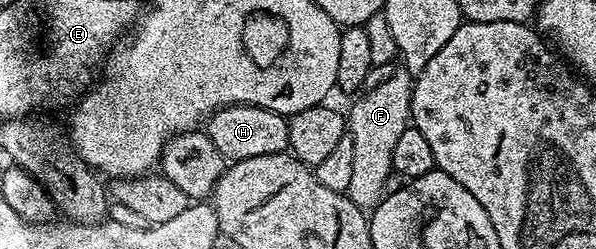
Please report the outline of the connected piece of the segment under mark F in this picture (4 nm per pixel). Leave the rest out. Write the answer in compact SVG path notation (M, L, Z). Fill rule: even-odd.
M393 70L392 75L386 77L386 81L382 81L382 85L367 88L359 96L361 99L346 111L347 134L352 136L354 157L354 173L350 176L346 194L354 201L354 205L365 209L375 208L389 186L388 175L393 174L394 148L399 135L410 126L413 82L413 76L407 71Z

